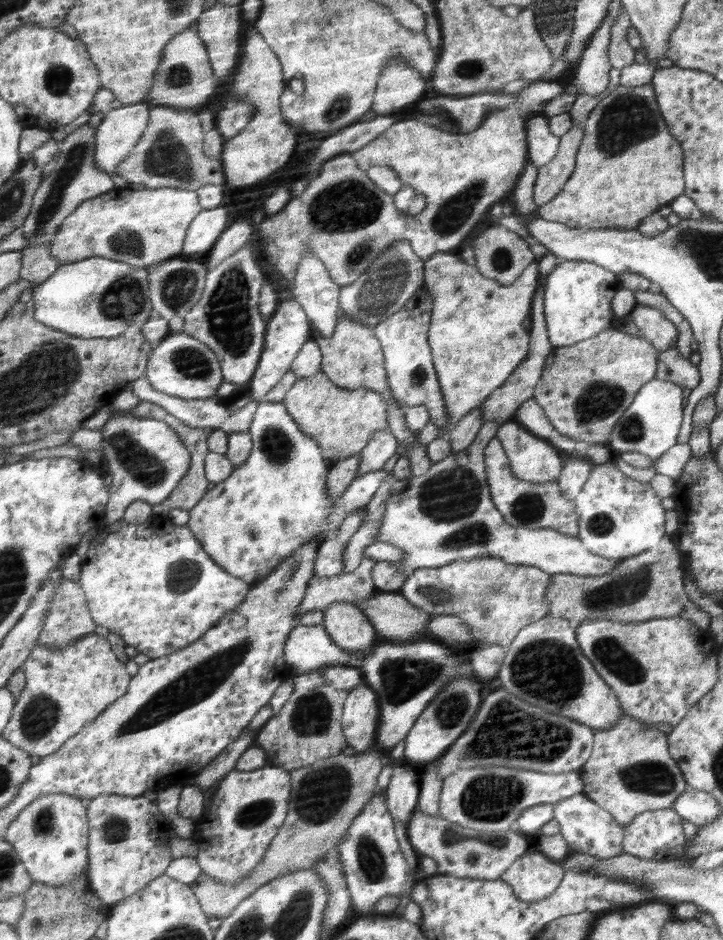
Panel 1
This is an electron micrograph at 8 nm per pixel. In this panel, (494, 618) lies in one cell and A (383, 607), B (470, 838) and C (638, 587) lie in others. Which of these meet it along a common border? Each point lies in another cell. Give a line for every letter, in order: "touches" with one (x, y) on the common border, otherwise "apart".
A: touches (414, 605)
B: apart
C: touches (546, 594)

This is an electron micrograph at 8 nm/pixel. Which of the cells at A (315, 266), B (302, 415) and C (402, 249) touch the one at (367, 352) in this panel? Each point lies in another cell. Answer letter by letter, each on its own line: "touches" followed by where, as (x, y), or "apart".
A: touches (321, 331)
B: touches (349, 389)
C: touches (356, 319)

